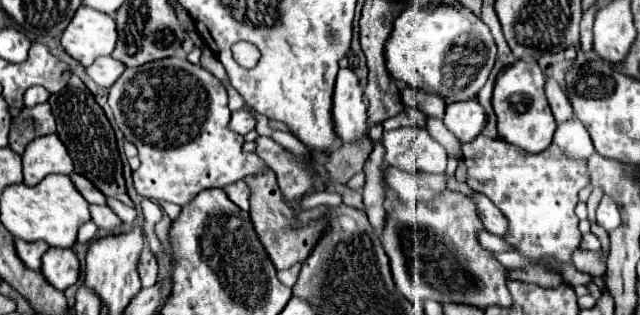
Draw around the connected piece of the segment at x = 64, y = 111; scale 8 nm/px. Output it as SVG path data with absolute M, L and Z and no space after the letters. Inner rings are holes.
M72 75L68 85L62 91L50 95L48 103L52 105L52 115L56 117L58 137L62 139L62 143L66 145L74 161L74 171L90 179L106 197L114 197L122 201L124 205L134 207L126 191L126 181L122 175L122 161L120 161L120 153L116 147L112 125L106 119L102 107L96 103L92 93L88 91L88 87L76 75Z

